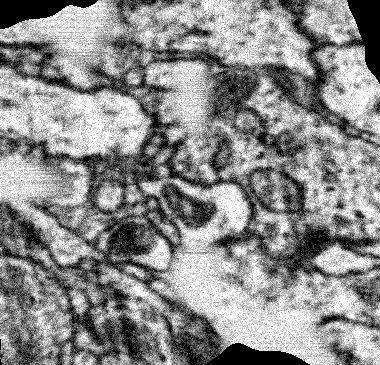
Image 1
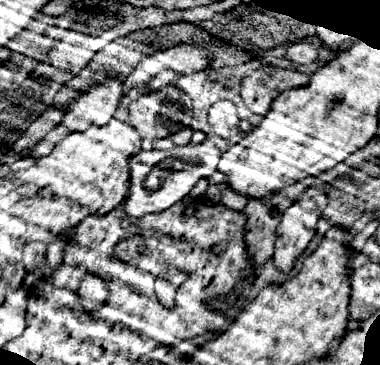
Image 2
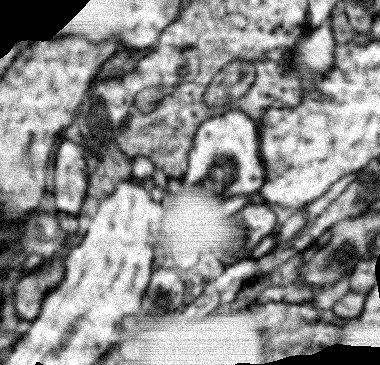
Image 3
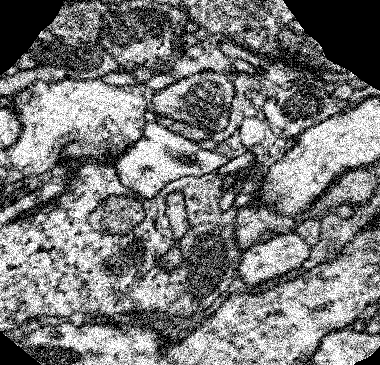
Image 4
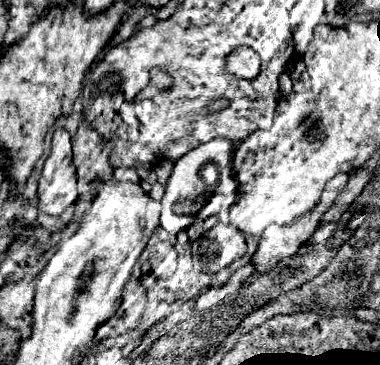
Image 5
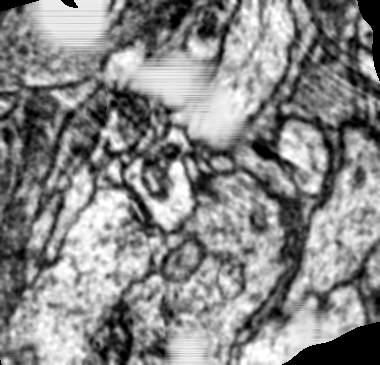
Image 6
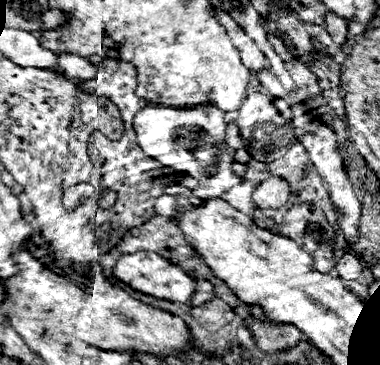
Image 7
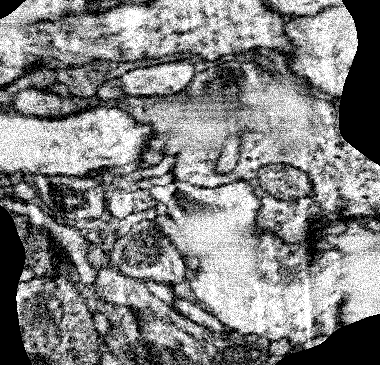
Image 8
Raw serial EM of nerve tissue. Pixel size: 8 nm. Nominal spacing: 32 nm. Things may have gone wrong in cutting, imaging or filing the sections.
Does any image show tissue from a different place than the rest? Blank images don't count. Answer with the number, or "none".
none

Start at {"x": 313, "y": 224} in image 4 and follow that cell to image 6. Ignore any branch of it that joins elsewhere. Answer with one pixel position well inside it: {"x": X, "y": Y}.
{"x": 291, "y": 107}

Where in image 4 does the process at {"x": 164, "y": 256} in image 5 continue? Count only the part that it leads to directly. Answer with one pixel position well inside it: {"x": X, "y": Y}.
{"x": 252, "y": 131}

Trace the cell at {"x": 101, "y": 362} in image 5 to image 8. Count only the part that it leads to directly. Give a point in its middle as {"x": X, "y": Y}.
{"x": 24, "y": 192}

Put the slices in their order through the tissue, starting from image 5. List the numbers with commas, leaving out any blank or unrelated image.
5, 2, 6, 7, 3, 1, 8, 4

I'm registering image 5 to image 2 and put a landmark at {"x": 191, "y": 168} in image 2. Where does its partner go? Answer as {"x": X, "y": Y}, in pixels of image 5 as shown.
{"x": 180, "y": 200}

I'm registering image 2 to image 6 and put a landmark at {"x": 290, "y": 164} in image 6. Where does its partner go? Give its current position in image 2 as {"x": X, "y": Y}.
{"x": 282, "y": 229}

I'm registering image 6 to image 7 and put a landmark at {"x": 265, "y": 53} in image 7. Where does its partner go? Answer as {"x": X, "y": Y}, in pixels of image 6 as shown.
{"x": 71, "y": 178}

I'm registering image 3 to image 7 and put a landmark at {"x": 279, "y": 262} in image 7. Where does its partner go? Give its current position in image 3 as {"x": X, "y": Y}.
{"x": 124, "y": 274}

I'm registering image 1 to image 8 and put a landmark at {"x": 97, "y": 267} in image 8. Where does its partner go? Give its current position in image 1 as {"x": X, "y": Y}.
{"x": 73, "y": 253}

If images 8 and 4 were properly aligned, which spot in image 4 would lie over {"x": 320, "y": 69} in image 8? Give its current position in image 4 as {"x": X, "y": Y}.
{"x": 120, "y": 343}

